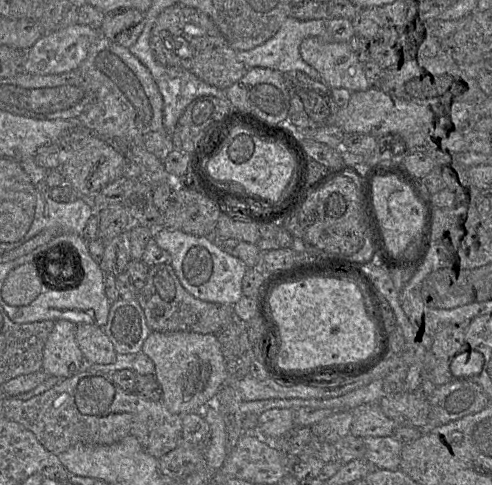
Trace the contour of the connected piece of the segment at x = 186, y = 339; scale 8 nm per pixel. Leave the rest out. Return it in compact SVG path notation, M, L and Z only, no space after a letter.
M152 331L142 350L154 363L154 376L162 388L162 403L173 414L202 411L212 404L217 392L228 382L221 345L215 334Z

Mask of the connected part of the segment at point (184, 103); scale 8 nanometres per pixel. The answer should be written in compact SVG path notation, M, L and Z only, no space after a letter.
M143 29L138 40L129 47L129 51L149 70L163 99L163 126L170 136L174 131L178 119L186 107L196 98L201 96L213 96L224 98L224 91L208 85L192 73L182 68L164 67L153 57L149 46L150 29Z

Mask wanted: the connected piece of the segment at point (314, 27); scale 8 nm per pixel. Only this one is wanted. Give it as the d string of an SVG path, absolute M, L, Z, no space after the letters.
M288 16L278 31L269 40L251 50L237 51L236 59L247 69L263 68L278 71L280 73L299 71L314 81L321 81L319 73L305 63L299 53L301 42L308 37L317 37L324 42L333 41L327 32L326 20L300 21Z

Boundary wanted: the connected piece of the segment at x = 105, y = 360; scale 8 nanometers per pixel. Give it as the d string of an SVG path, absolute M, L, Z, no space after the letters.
M77 324L76 340L86 363L111 364L115 362L117 353L103 327Z

